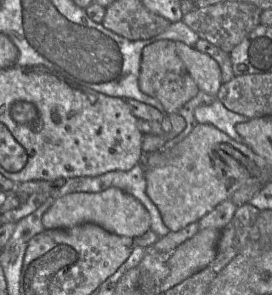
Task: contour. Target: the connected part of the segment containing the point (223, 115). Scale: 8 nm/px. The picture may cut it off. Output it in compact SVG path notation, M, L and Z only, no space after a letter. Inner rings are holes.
M216 98L210 105L198 106L194 110L194 118L197 123L211 124L236 142L246 145L244 139L237 133L235 126L250 119L228 110L219 99Z

